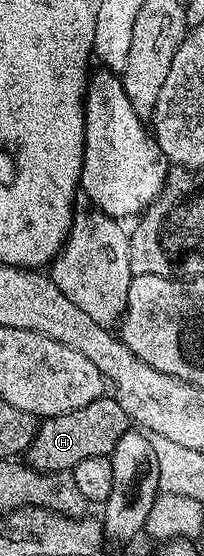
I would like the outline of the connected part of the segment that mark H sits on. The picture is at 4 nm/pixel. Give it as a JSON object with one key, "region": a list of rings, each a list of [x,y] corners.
{"region":[[[105,394],[99,400],[90,402],[90,406],[41,419],[28,447],[26,463],[29,468],[36,468],[40,472],[71,472],[74,466],[78,466],[78,462],[86,458],[111,457],[114,446],[118,446],[118,438],[122,438],[122,434],[129,431],[129,428],[130,421],[126,410],[122,410],[122,406],[118,406],[118,402],[111,395]]]}

